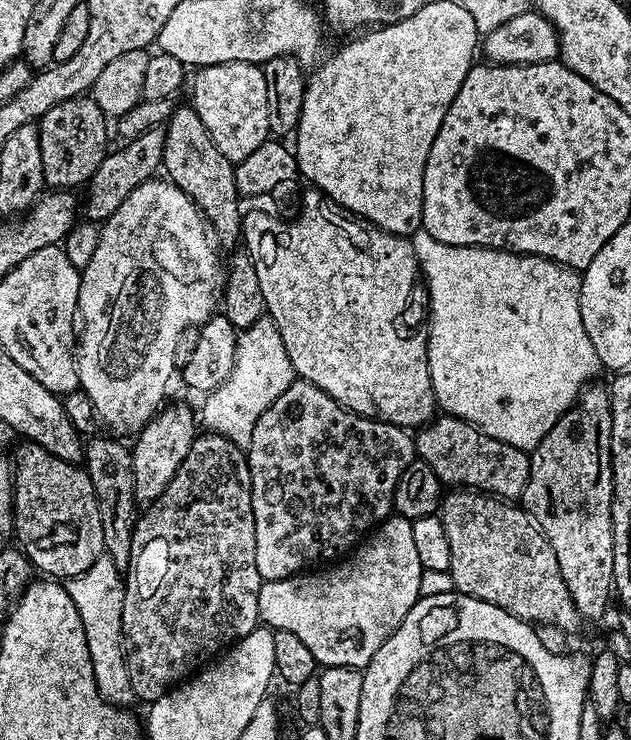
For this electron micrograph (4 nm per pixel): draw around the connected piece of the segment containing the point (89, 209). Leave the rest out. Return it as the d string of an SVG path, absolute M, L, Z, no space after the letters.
M160 126L138 133L125 148L120 148L117 152L109 151L98 170L94 170L94 174L88 179L88 197L85 200L83 197L82 200L83 215L85 212L88 215L85 217L92 222L109 220L118 210L118 206L122 206L122 202L126 202L126 198L130 198L130 194L134 194L134 190L142 186L142 182L153 179L161 171L163 163L164 128Z

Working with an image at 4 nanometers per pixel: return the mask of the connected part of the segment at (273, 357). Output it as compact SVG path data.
M265 318L254 322L254 326L243 329L237 335L234 368L230 370L230 376L222 382L222 386L203 397L204 405L198 408L199 423L207 431L225 436L230 442L246 450L252 444L254 426L258 426L258 418L266 414L269 406L295 379L297 374L286 354L286 346L282 346L282 338L274 321Z

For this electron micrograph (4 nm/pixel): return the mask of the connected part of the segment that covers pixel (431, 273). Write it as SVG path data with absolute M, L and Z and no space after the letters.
M426 231L413 232L411 237L414 254L418 265L422 284L428 287L428 308L432 317L428 320L428 365L432 389L441 413L456 416L459 420L470 422L478 430L490 434L490 438L498 438L502 442L510 442L510 446L518 446L531 450L550 434L550 430L571 410L572 405L580 398L589 382L595 381L602 365L594 350L594 342L590 342L590 334L586 334L586 326L582 326L582 310L580 309L580 277L581 273L574 268L567 268L553 260L541 256L524 256L521 252L505 252L503 248L471 248L470 246L450 246L446 242L438 242Z

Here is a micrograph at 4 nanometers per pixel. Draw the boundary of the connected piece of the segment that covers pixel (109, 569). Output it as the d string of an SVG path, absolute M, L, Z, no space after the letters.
M100 556L88 570L71 577L66 587L86 630L86 646L90 650L90 662L94 666L95 684L104 700L121 706L131 705L135 696L126 669L123 636L121 634L124 585L121 569L114 566L109 556Z

